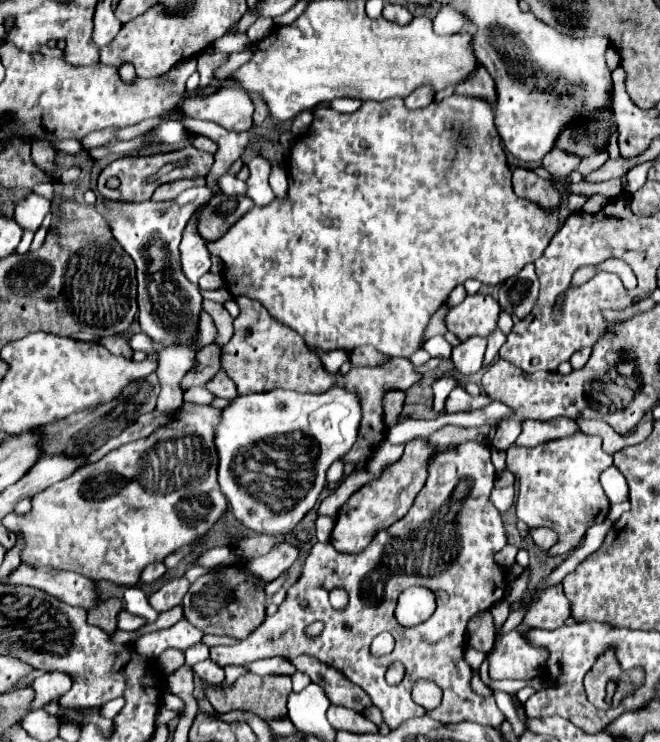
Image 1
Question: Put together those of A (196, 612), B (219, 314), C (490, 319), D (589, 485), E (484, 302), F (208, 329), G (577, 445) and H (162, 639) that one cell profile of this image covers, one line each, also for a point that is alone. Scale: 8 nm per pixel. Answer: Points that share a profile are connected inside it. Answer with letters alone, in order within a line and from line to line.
A
B
C E
D G
F
H

